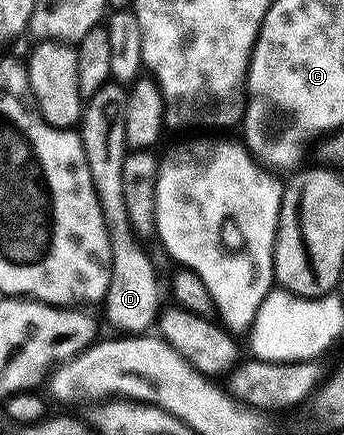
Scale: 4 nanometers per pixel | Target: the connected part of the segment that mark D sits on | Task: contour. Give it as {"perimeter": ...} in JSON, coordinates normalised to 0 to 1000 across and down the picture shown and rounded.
{"perimeter":[[[314,189],[247,239],[233,276],[233,308],[244,333],[244,361],[256,361],[256,398],[267,398],[267,425],[291,462],[302,517],[314,526],[314,554],[326,572],[326,609],[314,674],[302,690],[308,733],[355,770],[410,770],[451,749],[465,722],[459,706],[459,623],[436,598],[436,586],[410,568],[404,543],[390,538],[372,508],[372,471],[360,471],[360,370],[372,354],[366,336],[366,214],[352,191]]]}

